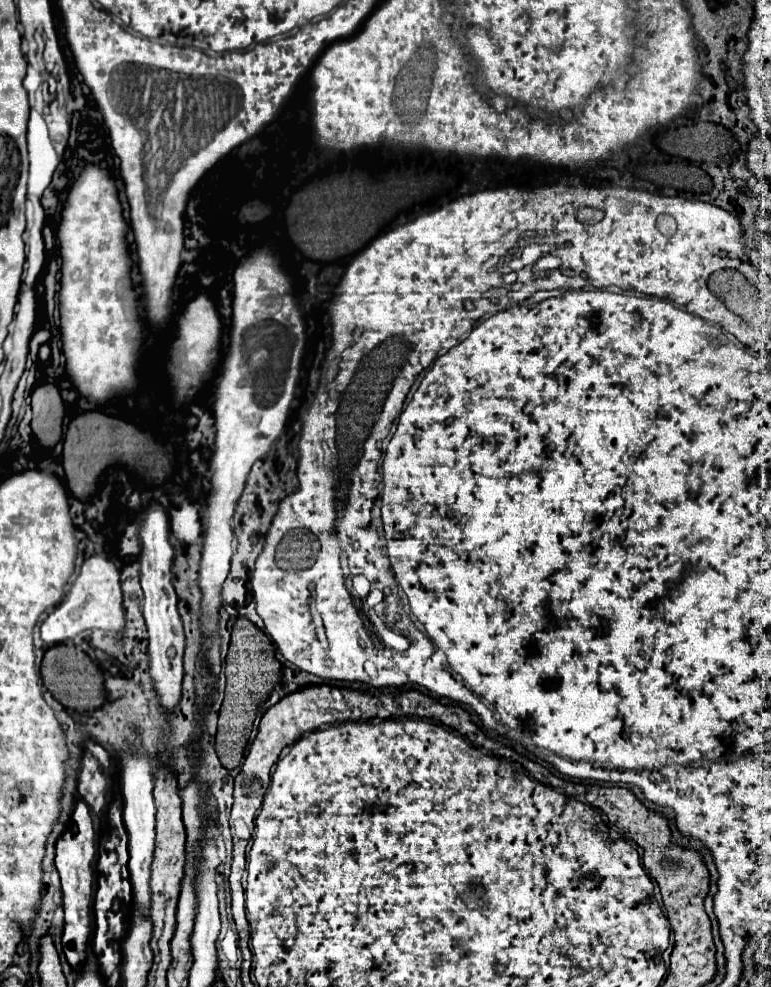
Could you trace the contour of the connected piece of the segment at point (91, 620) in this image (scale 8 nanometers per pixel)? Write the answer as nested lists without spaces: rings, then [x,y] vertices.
[[[91,556],[89,560],[85,560],[69,594],[43,620],[41,624],[43,642],[59,644],[67,638],[77,636],[85,628],[99,628],[121,638],[125,634],[125,610],[123,610],[123,590],[121,590],[119,576],[121,574],[117,566],[107,558]]]

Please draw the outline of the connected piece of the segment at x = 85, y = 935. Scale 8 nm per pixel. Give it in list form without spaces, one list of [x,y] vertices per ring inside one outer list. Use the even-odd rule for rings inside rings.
[[[83,800],[75,802],[71,820],[65,832],[59,836],[57,844],[57,858],[55,866],[61,876],[63,888],[63,910],[65,910],[65,924],[63,924],[63,952],[73,968],[79,968],[87,958],[89,948],[89,934],[91,934],[91,902],[93,902],[93,878],[95,878],[95,828],[91,810]]]

